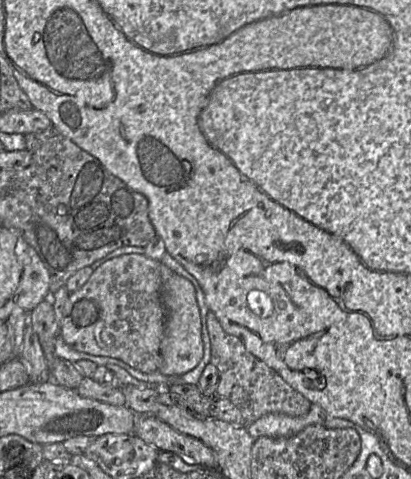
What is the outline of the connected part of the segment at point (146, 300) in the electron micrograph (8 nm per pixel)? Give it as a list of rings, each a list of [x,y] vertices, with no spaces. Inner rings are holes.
[[[125,254],[114,257],[105,261],[99,267],[97,267],[88,281],[77,291],[71,292],[61,312],[61,321],[59,328],[59,337],[72,349],[95,355],[106,356],[122,360],[134,369],[137,369],[144,373],[152,373],[159,369],[160,365],[160,350],[161,343],[164,335],[165,324],[165,309],[162,302],[163,285],[168,280],[170,275],[174,273],[166,265],[159,260],[154,260],[141,254]]]

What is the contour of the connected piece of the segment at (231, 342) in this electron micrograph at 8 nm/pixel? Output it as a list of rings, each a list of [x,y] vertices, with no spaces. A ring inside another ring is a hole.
[[[211,311],[207,314],[206,324],[211,345],[210,362],[219,373],[215,395],[229,399],[239,409],[245,426],[269,413],[285,414],[291,417],[309,413],[311,402],[295,391],[273,369],[248,352],[238,337],[227,334]]]

